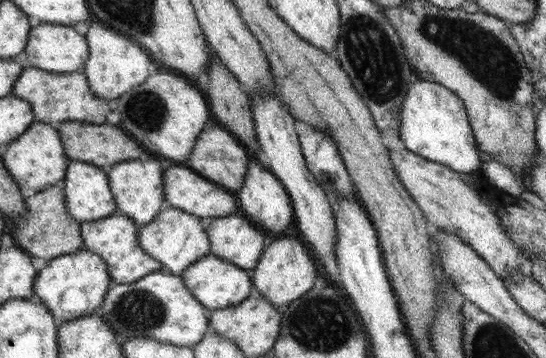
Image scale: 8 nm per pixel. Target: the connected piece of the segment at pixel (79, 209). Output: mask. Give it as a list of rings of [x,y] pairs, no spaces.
[[[71,160],[63,182],[69,215],[75,221],[99,221],[116,213],[117,200],[106,168]]]

